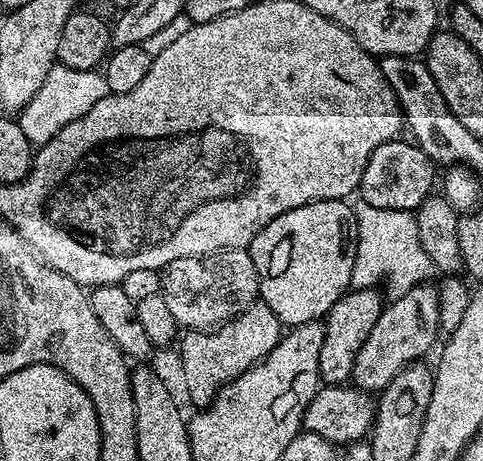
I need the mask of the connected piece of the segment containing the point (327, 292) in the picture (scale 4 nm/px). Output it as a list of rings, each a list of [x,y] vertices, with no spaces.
[[[335,198],[282,212],[247,247],[258,272],[259,301],[265,302],[285,327],[321,321],[352,286],[358,228],[356,211],[348,204]]]

